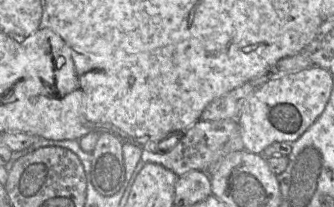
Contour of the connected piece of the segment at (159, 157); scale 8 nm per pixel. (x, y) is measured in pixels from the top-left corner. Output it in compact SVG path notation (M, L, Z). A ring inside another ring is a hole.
M224 119L217 121L198 120L187 129L177 145L166 153L143 150L141 160L144 163L160 164L166 169L173 171L178 177L192 170L206 171L215 154L224 144L238 132L238 123L235 119Z

